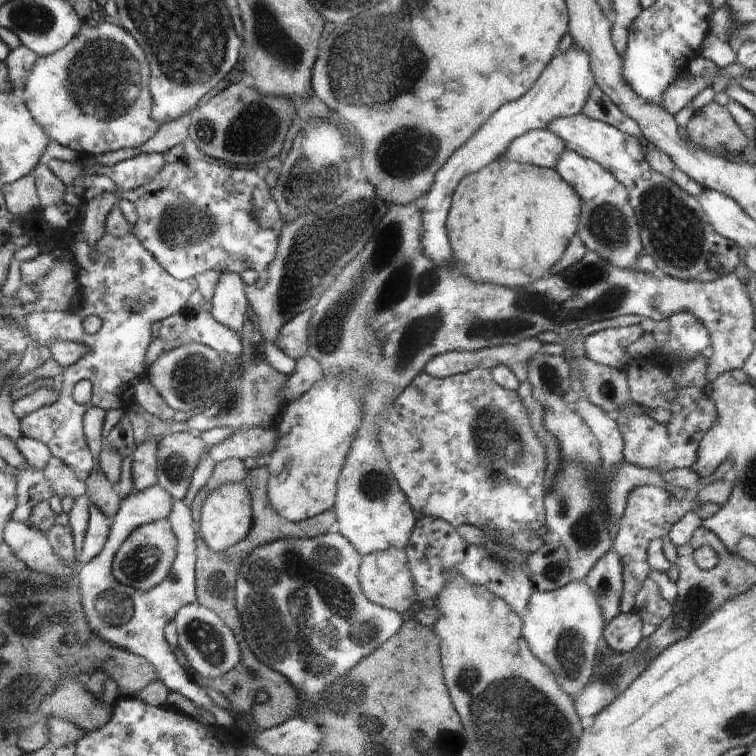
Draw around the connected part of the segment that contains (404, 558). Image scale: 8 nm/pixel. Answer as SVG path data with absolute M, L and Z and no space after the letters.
M405 546L390 547L384 552L364 555L359 566L359 583L370 602L401 615L406 610L410 610L416 602L419 602L417 586L411 573L409 556Z

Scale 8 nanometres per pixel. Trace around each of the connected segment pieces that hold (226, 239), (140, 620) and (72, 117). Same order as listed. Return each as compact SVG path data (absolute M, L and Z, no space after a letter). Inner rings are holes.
M184 159L166 164L148 184L122 191L121 194L107 176L84 171L74 179L68 190L74 192L82 202L88 202L103 192L114 193L118 198L132 202L137 210L137 221L132 227L133 235L168 274L180 280L195 278L197 274L207 270L215 270L221 274L241 274L252 270L262 274L276 256L279 236L285 224L283 218L280 218L277 202L270 196L270 188L258 173L244 168L228 168L224 164L220 166L220 162L210 164Z
M156 484L141 491L132 490L121 499L118 512L109 517L96 505L89 506L89 521L81 548L81 555L76 558L80 564L76 583L80 588L81 607L90 628L98 638L112 646L130 651L146 658L156 669L160 680L169 691L185 696L200 709L209 710L216 718L218 726L230 728L234 719L229 711L218 707L205 688L194 682L189 673L178 664L174 649L169 645L164 634L164 627L172 623L175 614L182 606L197 602L195 593L195 564L197 528L193 525L191 509L182 500L173 500L160 485ZM162 519L170 521L177 538L177 555L175 556L170 574L154 588L141 591L123 585L112 574L111 567L116 552L125 538L139 526Z
M99 16L92 24L83 26L77 37L64 49L38 57L20 93L30 114L45 127L52 140L71 148L79 156L94 156L140 147L156 134L160 125L151 115L153 102L148 78L148 62L142 48L138 48L138 42L120 24Z

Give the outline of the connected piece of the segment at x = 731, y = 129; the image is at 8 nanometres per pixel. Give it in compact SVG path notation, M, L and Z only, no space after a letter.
M714 100L696 110L688 121L686 134L692 144L698 144L703 151L718 156L725 153L730 158L742 153L748 144L727 106Z

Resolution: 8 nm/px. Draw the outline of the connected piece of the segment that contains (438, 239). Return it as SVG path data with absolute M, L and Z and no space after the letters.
M573 44L566 52L557 52L554 58L545 66L545 69L542 70L537 81L532 85L532 88L530 88L522 98L503 104L489 119L485 120L485 123L460 148L457 148L452 153L450 158L446 159L442 168L437 170L435 174L434 182L427 192L428 196L421 201L424 227L422 242L426 256L430 257L438 266L455 267L445 224L451 207L451 196L454 194L454 190L456 190L461 178L464 178L466 174L475 173L476 170L482 170L482 168L490 164L493 160L504 156L510 143L524 133L546 129L547 126L558 117L576 116L581 112L584 103L587 101L590 87L594 82L595 80L591 71L588 53L580 48L580 46L576 47L575 44Z

